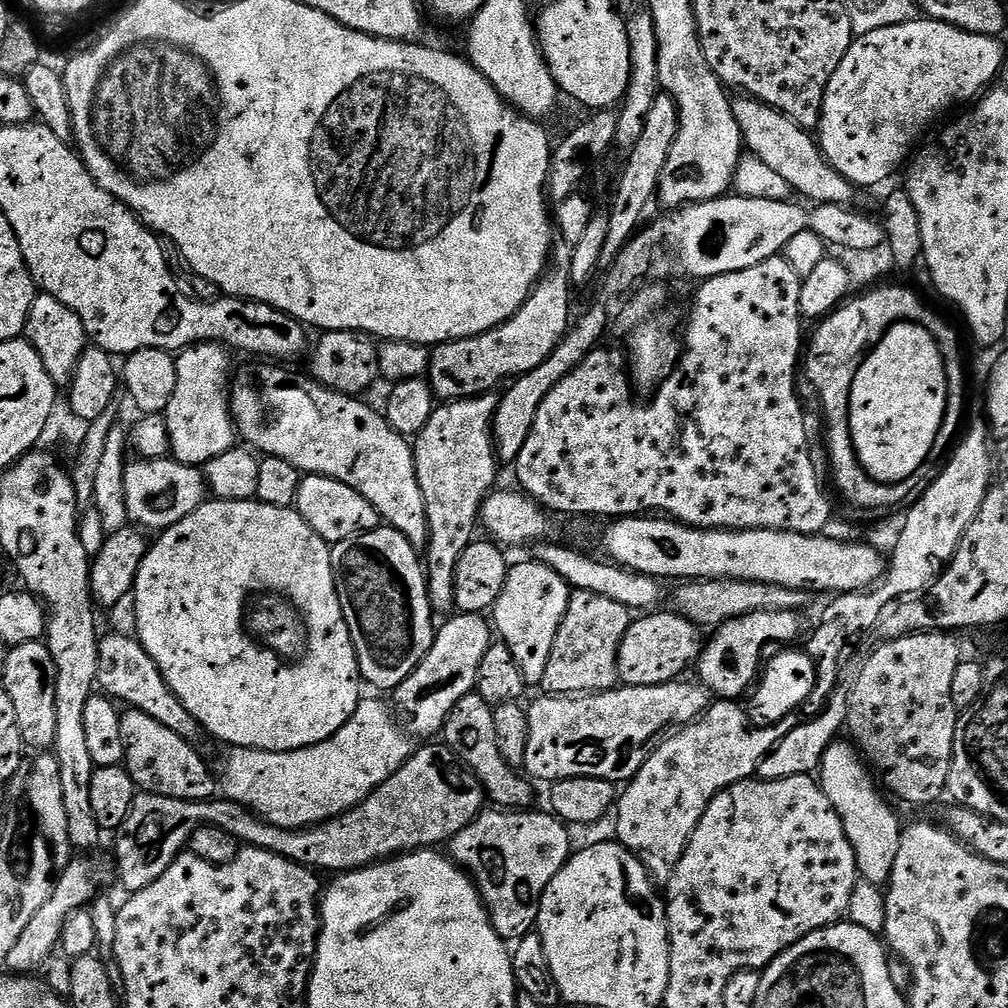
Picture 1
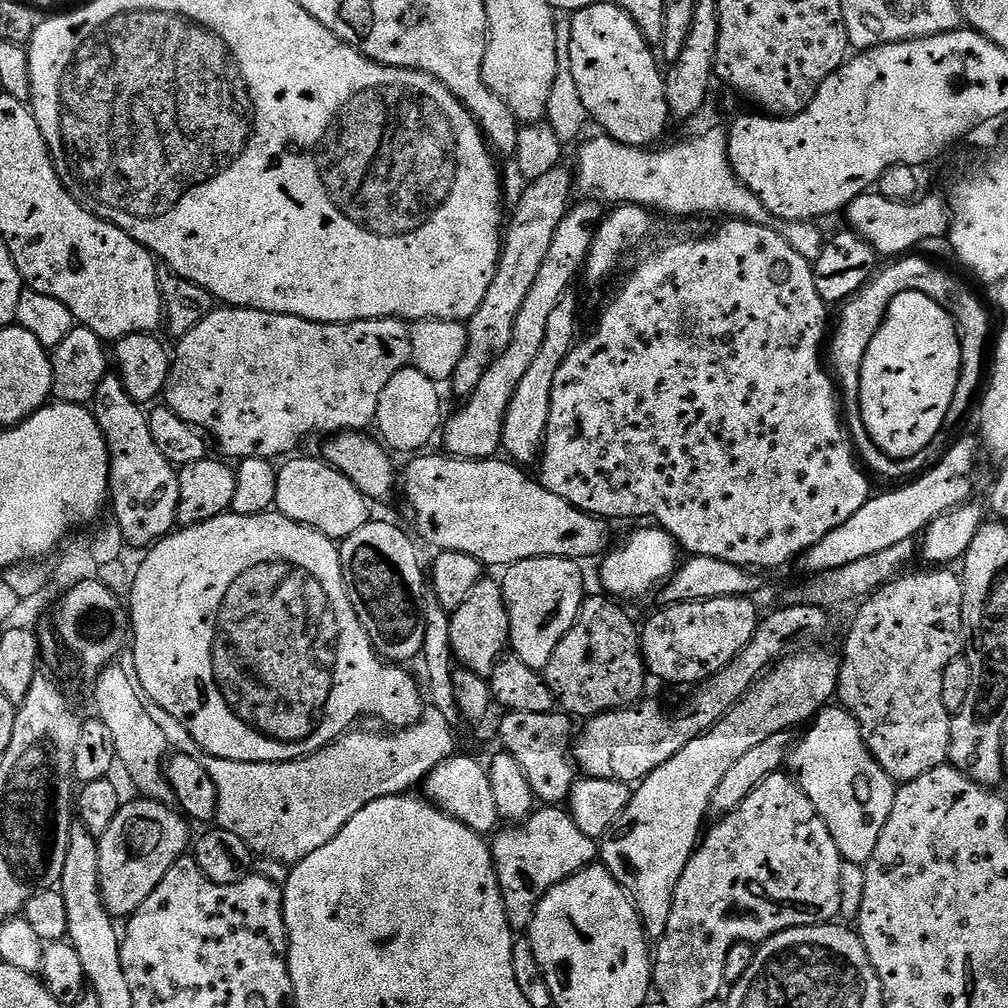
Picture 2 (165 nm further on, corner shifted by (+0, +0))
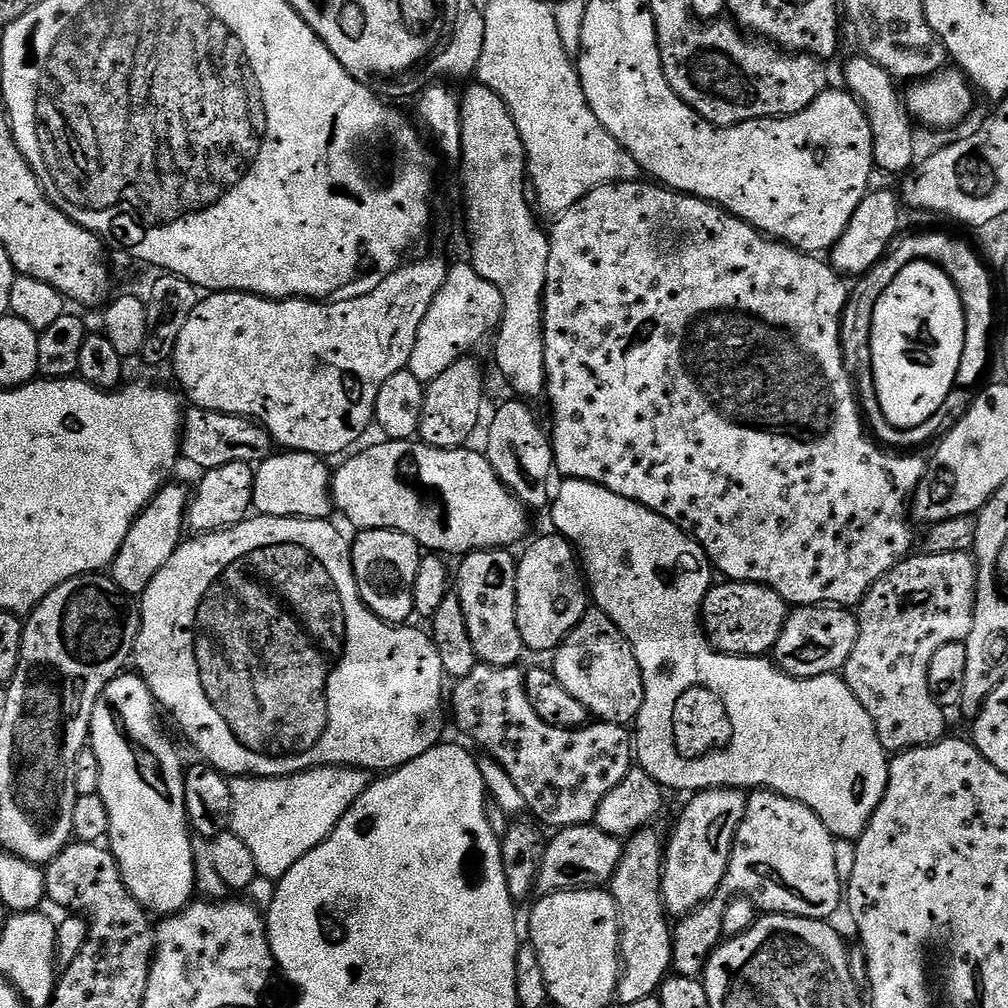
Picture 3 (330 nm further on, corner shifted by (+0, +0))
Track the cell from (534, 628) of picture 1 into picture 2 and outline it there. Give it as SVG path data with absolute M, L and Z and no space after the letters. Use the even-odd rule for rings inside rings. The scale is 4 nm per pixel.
M543 556L530 558L517 564L507 565L505 576L502 576L504 601L510 614L511 655L522 658L526 666L543 670L554 655L558 642L566 638L570 626L584 605L584 572L579 563L561 556Z

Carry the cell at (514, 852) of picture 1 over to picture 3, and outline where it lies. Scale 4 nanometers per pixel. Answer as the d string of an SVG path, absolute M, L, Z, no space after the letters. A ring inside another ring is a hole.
M595 823L561 828L553 836L556 837L547 841L544 865L536 879L535 891L540 896L548 896L551 892L575 892L577 888L599 888L611 881L624 853L621 837L606 834Z

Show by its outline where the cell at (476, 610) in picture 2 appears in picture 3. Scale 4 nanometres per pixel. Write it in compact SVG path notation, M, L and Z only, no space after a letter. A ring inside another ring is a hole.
M486 548L483 552L470 552L463 557L460 573L454 576L454 592L462 602L462 614L466 614L466 630L470 630L470 642L474 642L474 650L479 663L489 664L495 668L510 668L521 663L520 655L526 649L516 617L516 565L518 563L511 551L502 548Z

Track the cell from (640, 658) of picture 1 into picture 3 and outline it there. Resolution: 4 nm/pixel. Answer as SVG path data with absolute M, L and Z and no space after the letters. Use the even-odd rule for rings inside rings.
M720 582L708 591L702 609L702 624L706 635L717 652L725 652L727 656L758 656L767 657L773 651L786 626L790 615L790 606L773 588L762 584L747 582Z

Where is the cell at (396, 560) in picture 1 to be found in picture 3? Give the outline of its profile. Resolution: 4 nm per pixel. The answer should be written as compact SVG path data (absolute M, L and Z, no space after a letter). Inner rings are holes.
M370 528L359 533L360 536L355 541L351 541L352 569L356 585L360 591L360 597L366 607L375 614L379 620L386 621L387 624L404 626L408 620L414 616L416 607L414 606L414 580L418 578L418 566L422 559L422 549L420 543L410 534L395 532L393 528Z

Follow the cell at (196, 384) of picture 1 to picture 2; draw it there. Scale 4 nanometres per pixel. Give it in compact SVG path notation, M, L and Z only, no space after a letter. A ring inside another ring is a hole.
M216 306L190 334L179 337L180 344L174 348L174 355L170 360L168 369L168 381L162 393L163 403L167 404L178 418L190 422L195 428L207 434L216 444L225 452L225 457L239 462L246 459L247 456L257 456L263 460L275 461L279 458L287 457L295 453L300 443L307 436L320 435L320 438L328 438L338 432L358 432L367 429L367 424L371 425L376 418L378 402L382 398L382 390L386 390L390 378L398 374L398 370L409 367L412 359L410 350L411 327L405 321L397 320L394 316L387 316L381 320L355 320L349 324L319 324L313 320L303 320L297 316L287 316L277 312L263 312L257 308L234 308L231 306Z

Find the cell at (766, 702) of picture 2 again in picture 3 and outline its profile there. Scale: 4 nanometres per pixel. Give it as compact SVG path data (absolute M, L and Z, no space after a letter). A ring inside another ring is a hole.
M649 826L627 837L618 870L612 875L610 891L620 919L620 987L619 1003L630 1006L642 998L656 996L660 985L673 971L672 933L668 911L662 898L662 874L666 840Z

